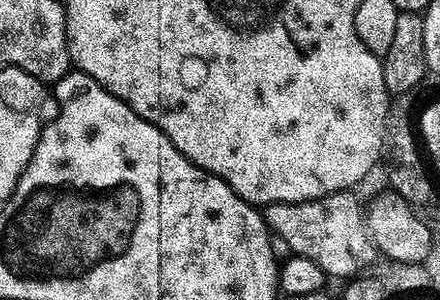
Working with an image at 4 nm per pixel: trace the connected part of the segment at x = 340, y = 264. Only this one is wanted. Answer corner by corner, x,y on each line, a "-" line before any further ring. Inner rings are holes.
352,191
331,193
313,201
274,203
263,210
264,224
282,239
297,257
314,259
329,278
351,279
377,260
378,250
368,231
366,209

